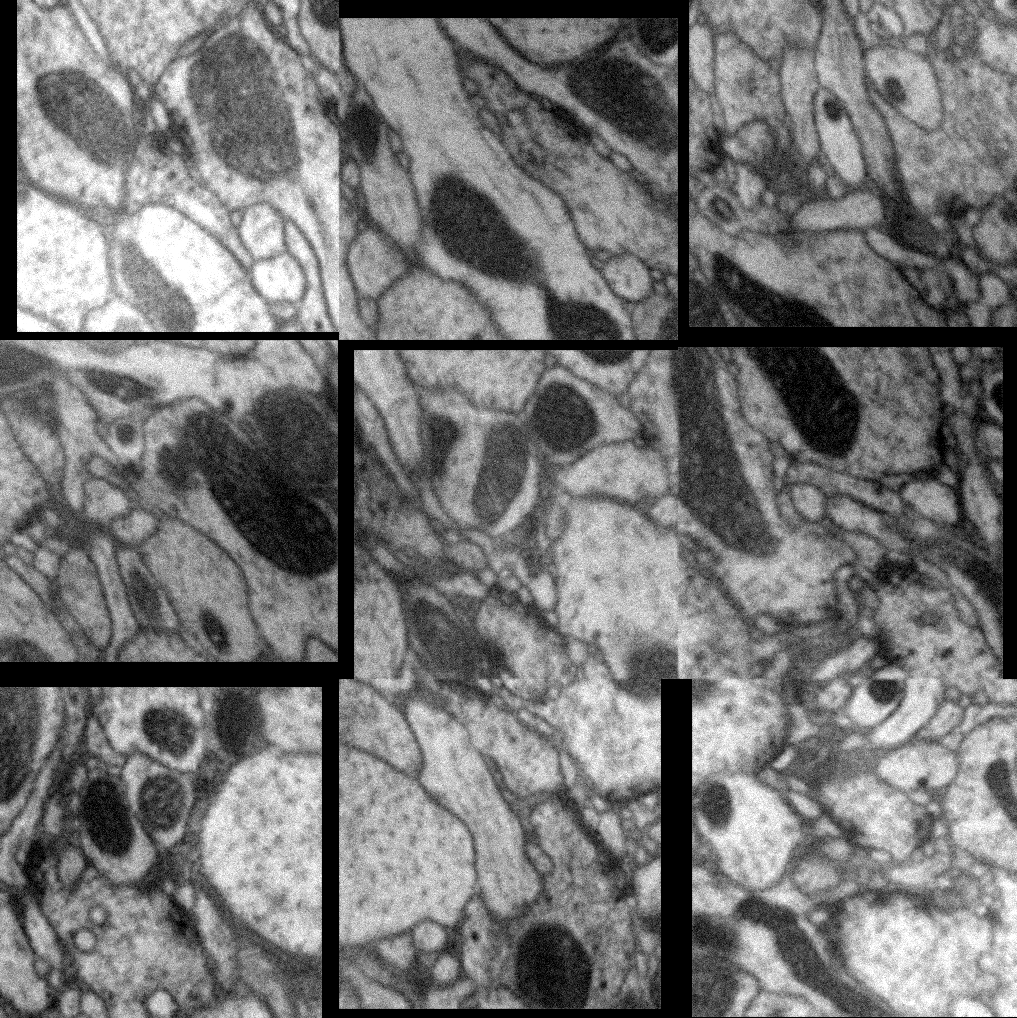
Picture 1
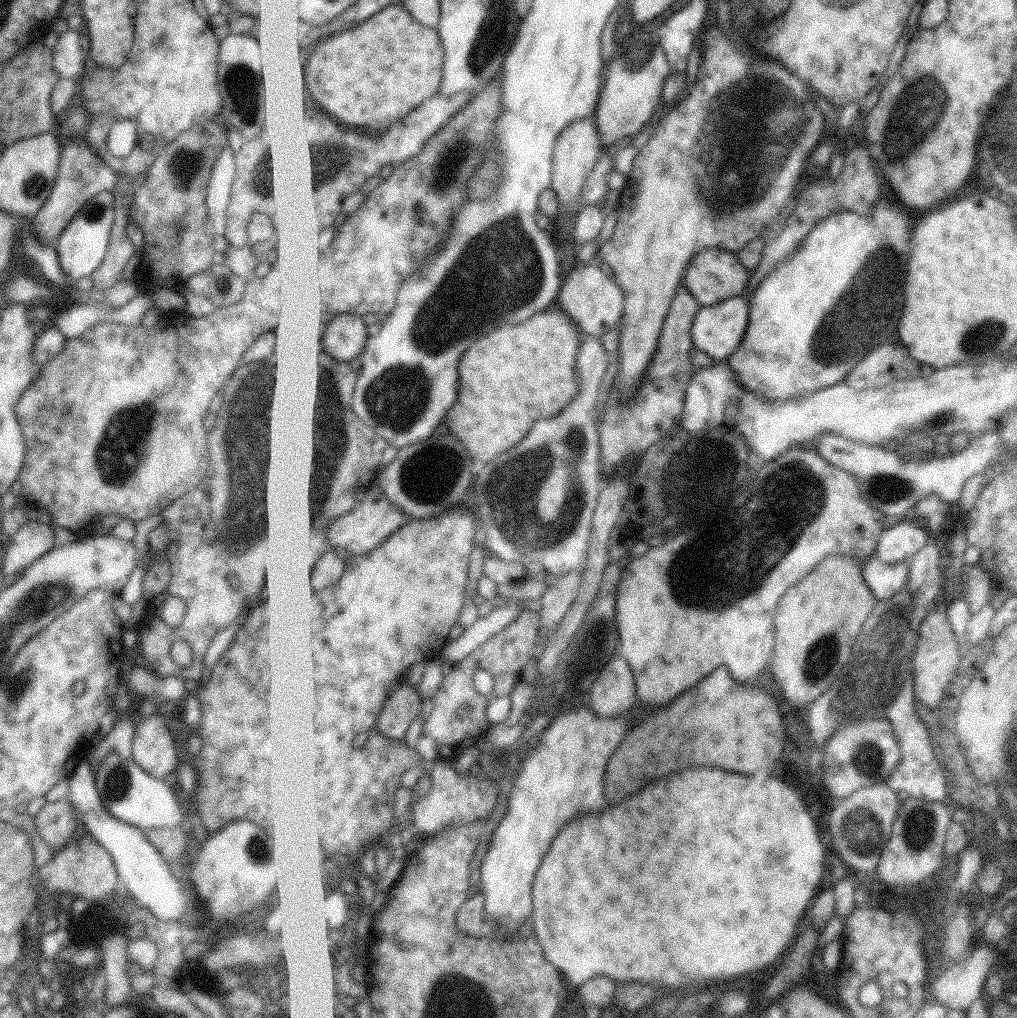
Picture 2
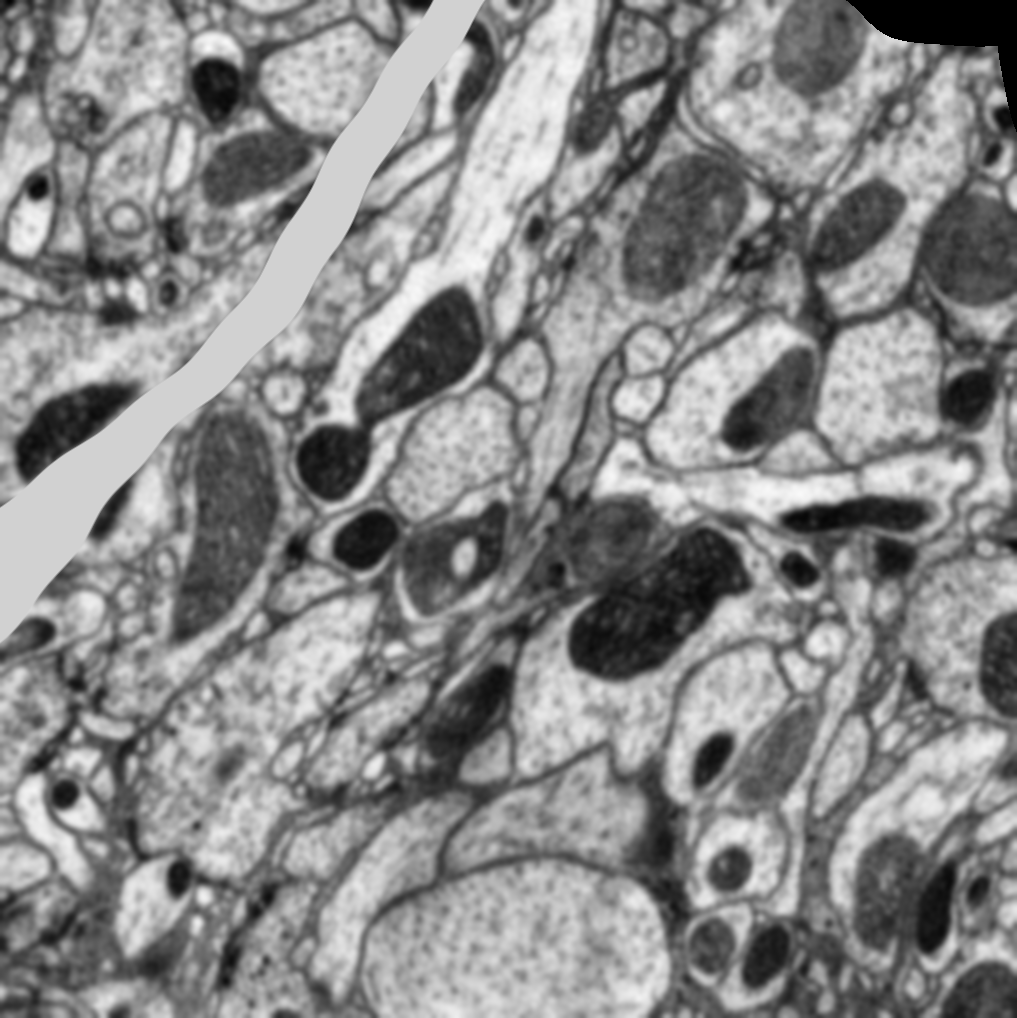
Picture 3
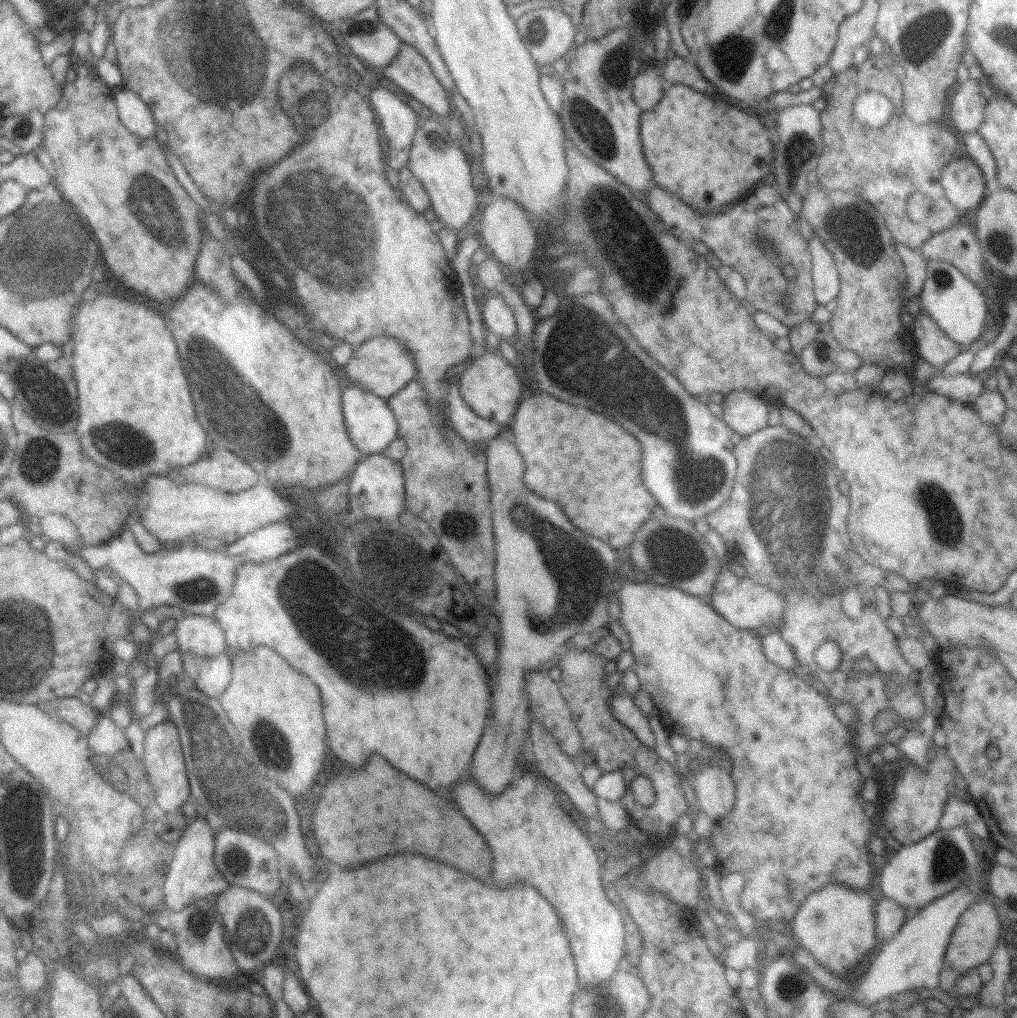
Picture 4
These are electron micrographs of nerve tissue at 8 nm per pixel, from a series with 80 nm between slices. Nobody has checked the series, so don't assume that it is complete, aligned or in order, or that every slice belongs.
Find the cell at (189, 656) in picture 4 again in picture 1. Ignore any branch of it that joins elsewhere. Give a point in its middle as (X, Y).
(128, 532)

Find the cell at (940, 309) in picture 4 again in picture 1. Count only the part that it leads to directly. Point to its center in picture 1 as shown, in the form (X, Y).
(841, 146)

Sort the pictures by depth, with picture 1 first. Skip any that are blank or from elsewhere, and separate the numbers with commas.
1, 3, 2, 4

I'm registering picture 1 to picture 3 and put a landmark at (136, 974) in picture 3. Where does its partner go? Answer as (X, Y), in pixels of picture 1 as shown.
(760, 881)

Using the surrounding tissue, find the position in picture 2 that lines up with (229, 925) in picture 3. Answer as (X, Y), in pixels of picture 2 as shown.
(372, 904)

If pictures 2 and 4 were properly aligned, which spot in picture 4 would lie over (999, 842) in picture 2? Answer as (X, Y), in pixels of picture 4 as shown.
(120, 951)

